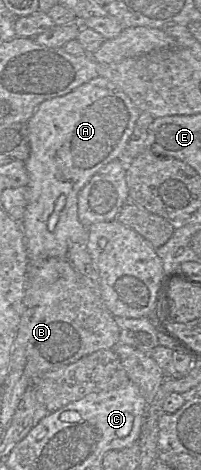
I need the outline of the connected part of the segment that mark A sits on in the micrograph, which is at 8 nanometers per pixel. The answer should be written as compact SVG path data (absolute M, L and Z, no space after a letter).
M97 76L71 92L41 102L27 122L30 154L24 161L28 173L28 200L20 220L31 276L52 282L62 272L70 245L86 245L88 227L78 218L78 193L90 178L112 160L123 158L127 142L141 111L113 82Z

